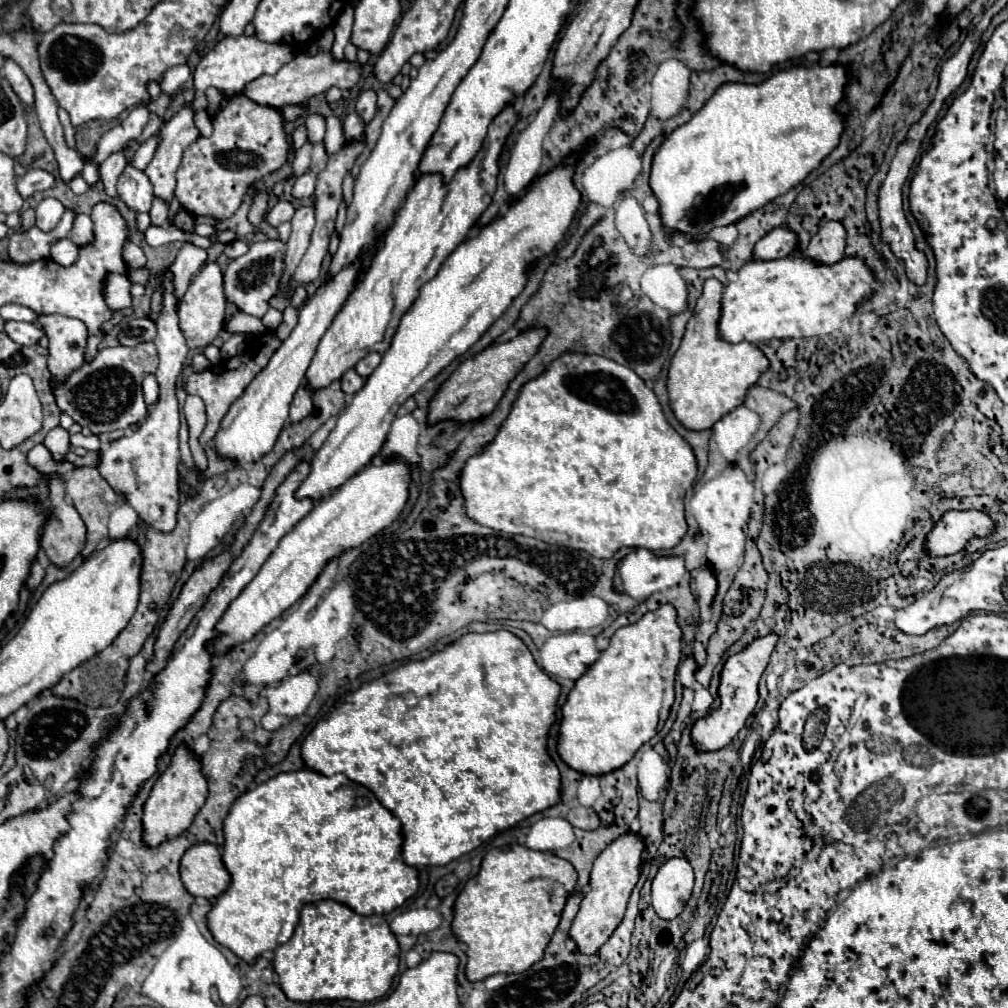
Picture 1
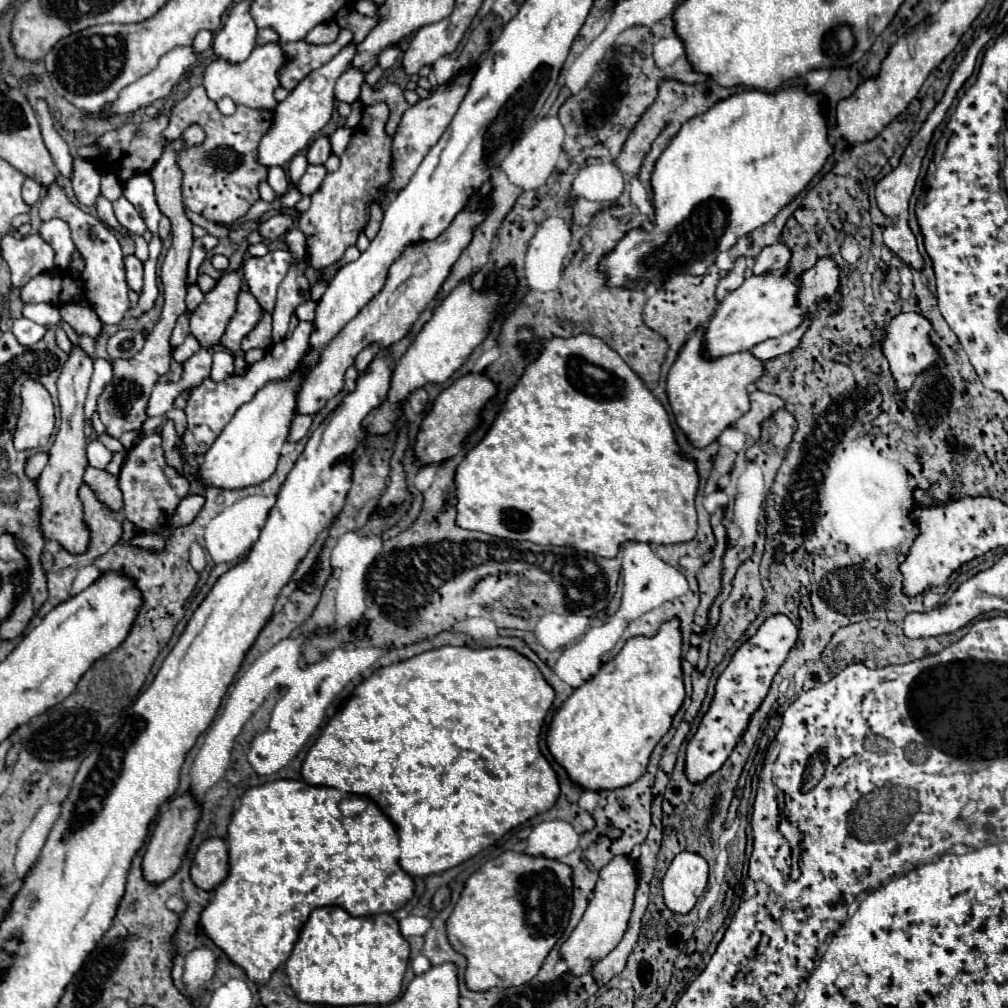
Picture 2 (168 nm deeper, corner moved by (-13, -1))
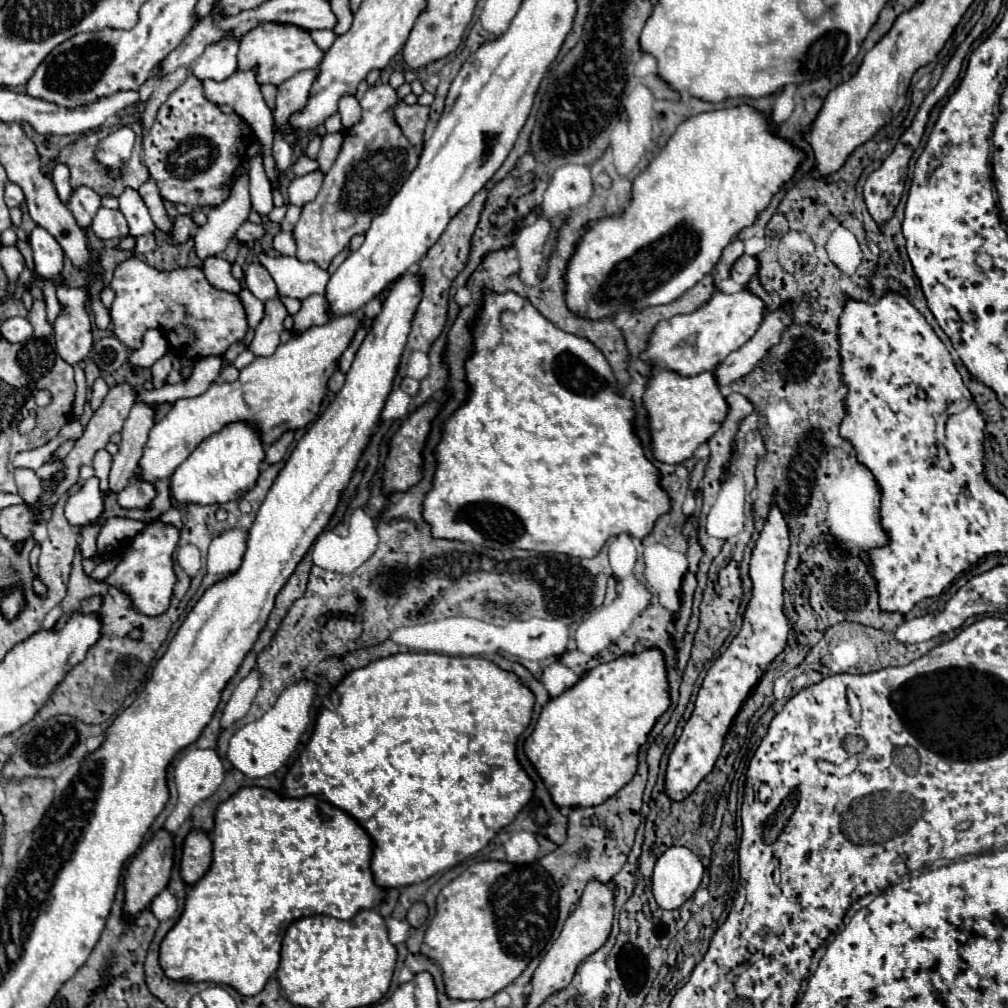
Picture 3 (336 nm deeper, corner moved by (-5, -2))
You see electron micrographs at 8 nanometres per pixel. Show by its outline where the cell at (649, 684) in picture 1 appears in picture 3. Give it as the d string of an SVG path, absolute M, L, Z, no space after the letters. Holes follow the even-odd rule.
M646 649L638 655L622 655L590 669L574 687L544 705L532 735L524 741L524 753L558 807L596 807L618 793L626 781L634 777L638 767L638 749L646 743L650 729L668 705L670 687L662 653L658 649Z

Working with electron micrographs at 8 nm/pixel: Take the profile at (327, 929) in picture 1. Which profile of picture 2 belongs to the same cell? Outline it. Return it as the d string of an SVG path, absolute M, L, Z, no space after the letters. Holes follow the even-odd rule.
M340 906L316 908L286 960L286 976L298 1000L328 1006L390 1004L402 992L410 944L390 914L350 916Z

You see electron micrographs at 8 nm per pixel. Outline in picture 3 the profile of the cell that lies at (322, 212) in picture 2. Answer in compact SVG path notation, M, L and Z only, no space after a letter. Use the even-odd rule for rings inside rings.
M372 85L362 105L362 121L344 133L344 145L332 169L324 177L318 197L302 207L302 215L292 231L296 241L296 257L314 261L328 269L330 261L348 247L352 235L364 235L374 215L382 213L392 197L400 191L404 179L418 165L418 151L404 137L394 119L394 107L400 101L390 85Z

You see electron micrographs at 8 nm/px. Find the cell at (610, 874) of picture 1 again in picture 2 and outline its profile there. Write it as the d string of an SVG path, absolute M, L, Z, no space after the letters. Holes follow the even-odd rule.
M614 856L610 864L606 864L600 870L594 896L590 898L580 924L574 928L570 938L560 946L560 954L568 962L572 974L580 976L590 972L598 960L608 956L618 946L618 942L622 940L628 928L636 888L638 888L638 870L636 870L636 862L630 856Z

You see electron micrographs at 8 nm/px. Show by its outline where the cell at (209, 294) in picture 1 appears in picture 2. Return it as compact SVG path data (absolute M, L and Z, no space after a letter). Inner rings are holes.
M226 270L218 278L216 286L204 294L202 304L192 312L190 332L196 336L202 348L214 348L220 344L226 326L236 312L241 284L239 271Z

